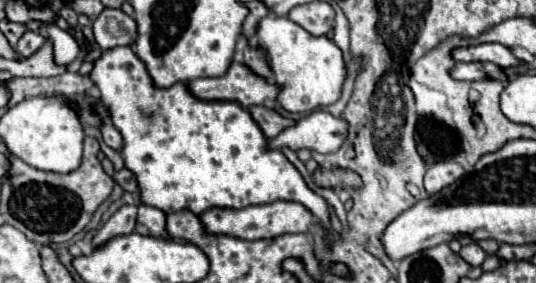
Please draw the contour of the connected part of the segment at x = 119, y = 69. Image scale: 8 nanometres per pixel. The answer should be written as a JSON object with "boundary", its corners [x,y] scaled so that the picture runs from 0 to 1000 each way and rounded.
{"boundary":[[[244,163],[192,177],[174,219],[166,269],[185,318],[185,353],[200,382],[203,424],[229,481],[226,551],[233,594],[256,629],[263,721],[297,735],[308,756],[323,742],[356,742],[371,763],[394,735],[450,742],[472,721],[547,707],[576,735],[595,792],[614,799],[610,714],[569,650],[558,601],[532,558],[524,530],[506,530],[498,516],[491,459],[468,417],[468,396],[446,375],[446,360],[379,360],[375,346],[364,346],[341,290],[330,290],[319,311],[293,311],[274,261],[271,219],[248,184]]]}

